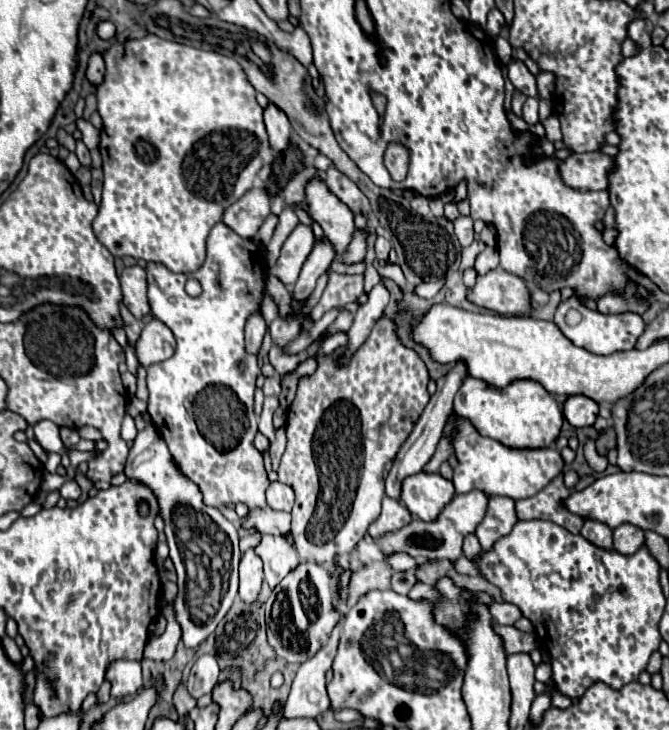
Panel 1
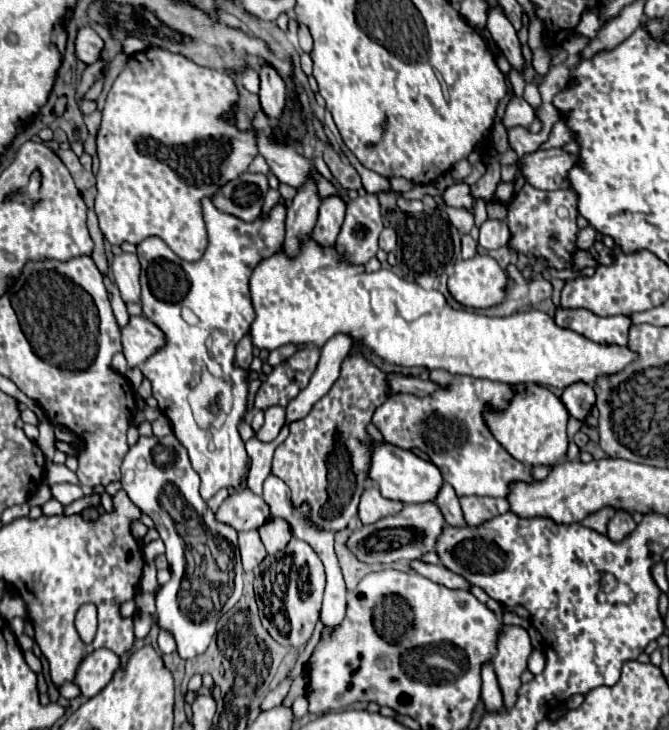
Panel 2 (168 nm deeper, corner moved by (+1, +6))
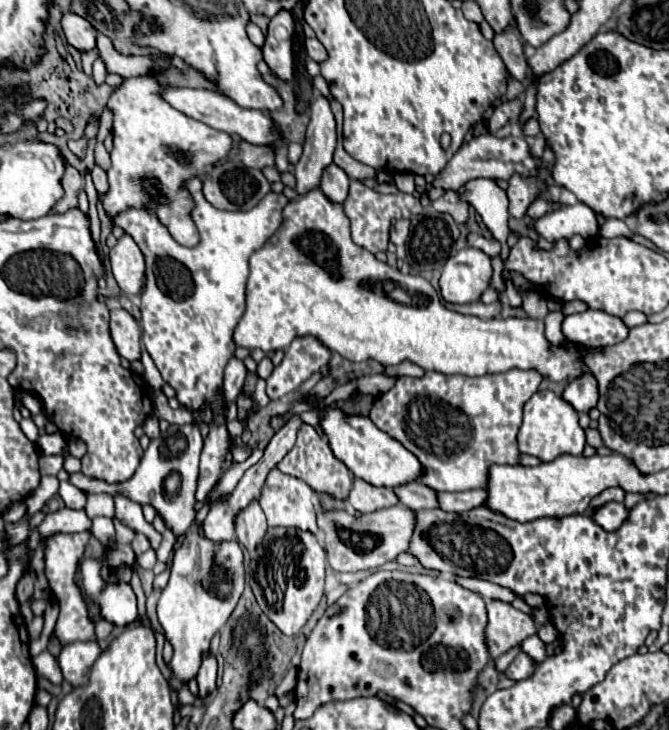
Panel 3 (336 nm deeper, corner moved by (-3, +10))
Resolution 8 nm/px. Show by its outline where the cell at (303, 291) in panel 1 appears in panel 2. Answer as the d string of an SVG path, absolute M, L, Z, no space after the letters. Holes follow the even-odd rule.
M325 198L321 200L321 208L319 208L319 220L317 226L313 228L311 238L317 240L317 244L321 244L321 248L329 248L335 244L335 238L341 230L345 218L345 204L341 198Z

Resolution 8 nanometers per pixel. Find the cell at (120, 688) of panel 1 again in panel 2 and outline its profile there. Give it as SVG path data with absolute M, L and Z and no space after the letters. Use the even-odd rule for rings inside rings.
M101 648L101 650L93 652L93 656L87 656L81 662L81 668L77 670L75 684L81 688L83 696L93 698L111 682L113 674L119 668L121 668L121 658L115 652Z

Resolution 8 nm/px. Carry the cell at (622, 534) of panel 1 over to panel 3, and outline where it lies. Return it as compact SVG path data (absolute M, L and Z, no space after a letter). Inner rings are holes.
M609 502L609 504L603 504L601 508L597 508L595 512L589 514L601 528L613 532L617 530L623 522L625 522L625 516L627 516L627 508L619 502Z

